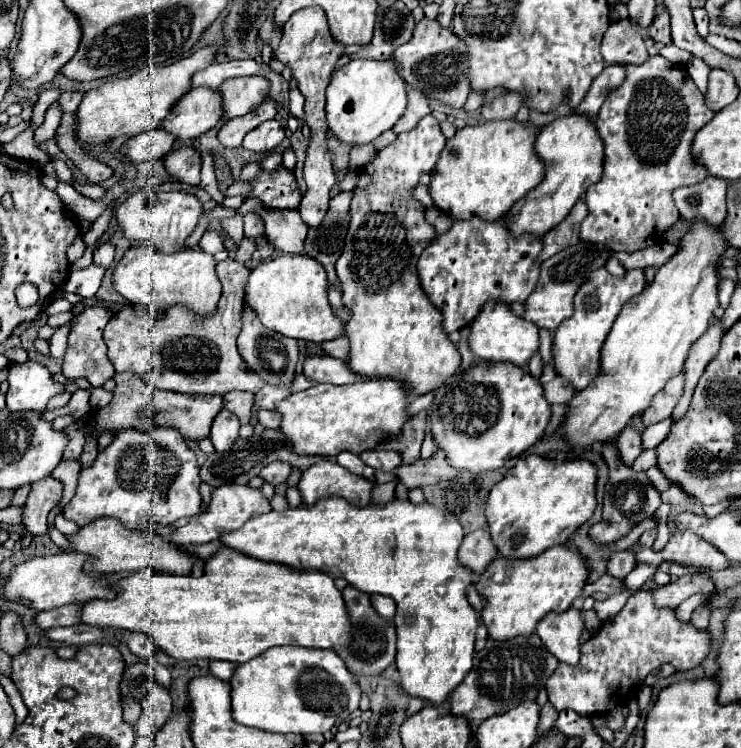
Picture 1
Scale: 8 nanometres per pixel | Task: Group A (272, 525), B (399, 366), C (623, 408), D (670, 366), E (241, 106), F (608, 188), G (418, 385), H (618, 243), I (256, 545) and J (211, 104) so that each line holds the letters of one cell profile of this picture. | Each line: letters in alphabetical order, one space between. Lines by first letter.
A I
B G
C D
E
F H
J

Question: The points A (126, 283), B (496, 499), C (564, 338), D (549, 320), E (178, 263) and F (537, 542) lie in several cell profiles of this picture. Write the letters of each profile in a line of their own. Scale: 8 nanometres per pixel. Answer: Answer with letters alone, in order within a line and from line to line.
A E
B F
C
D

